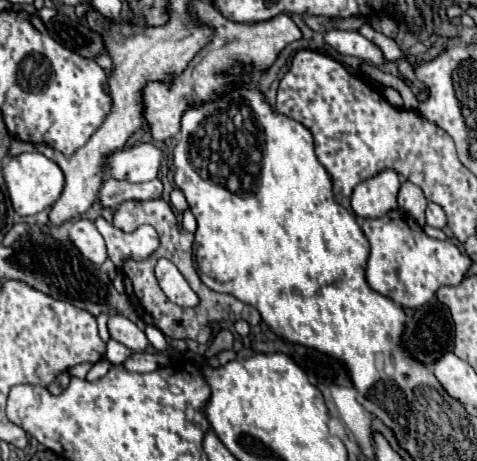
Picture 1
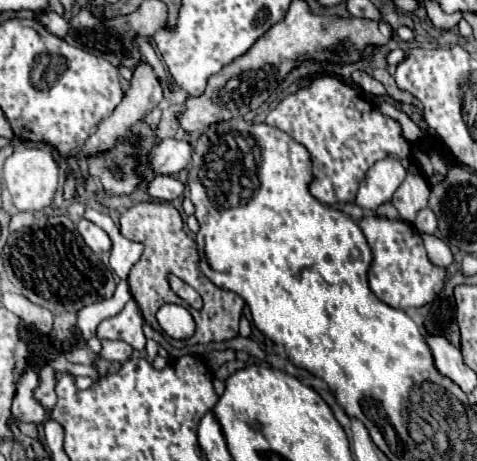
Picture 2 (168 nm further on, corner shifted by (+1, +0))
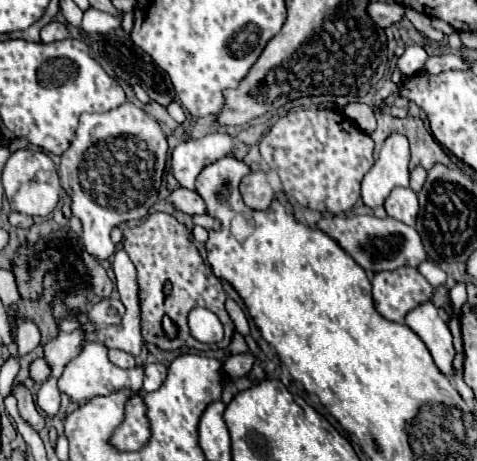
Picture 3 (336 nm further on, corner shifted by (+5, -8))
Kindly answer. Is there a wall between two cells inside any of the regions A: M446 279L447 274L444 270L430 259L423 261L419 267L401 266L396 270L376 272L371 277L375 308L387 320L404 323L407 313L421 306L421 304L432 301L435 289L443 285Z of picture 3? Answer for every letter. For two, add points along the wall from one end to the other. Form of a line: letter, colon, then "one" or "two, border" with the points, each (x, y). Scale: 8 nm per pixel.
A: two, border (418, 267), (418, 271), (434, 290)

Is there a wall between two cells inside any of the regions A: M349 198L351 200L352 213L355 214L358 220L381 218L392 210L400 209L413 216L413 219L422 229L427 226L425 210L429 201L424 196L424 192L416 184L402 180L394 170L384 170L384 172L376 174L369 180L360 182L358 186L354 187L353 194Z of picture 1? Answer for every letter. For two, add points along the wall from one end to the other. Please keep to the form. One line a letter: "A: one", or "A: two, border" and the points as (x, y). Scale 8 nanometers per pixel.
A: two, border (402, 180), (396, 195), (397, 208)

